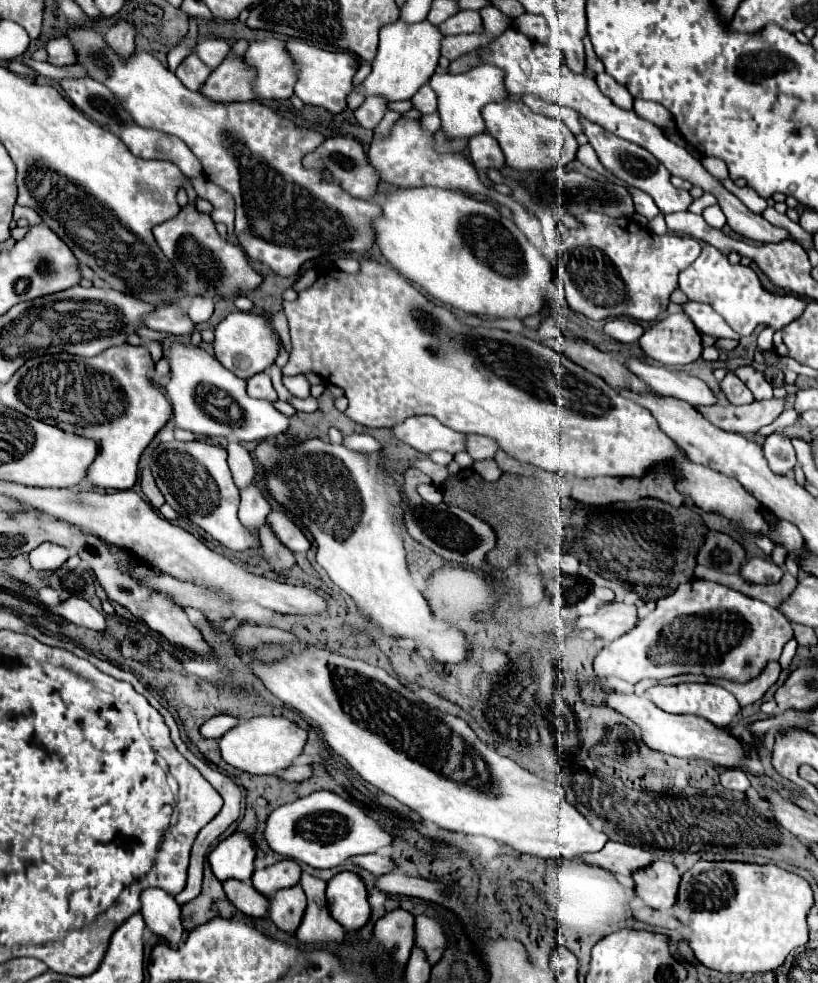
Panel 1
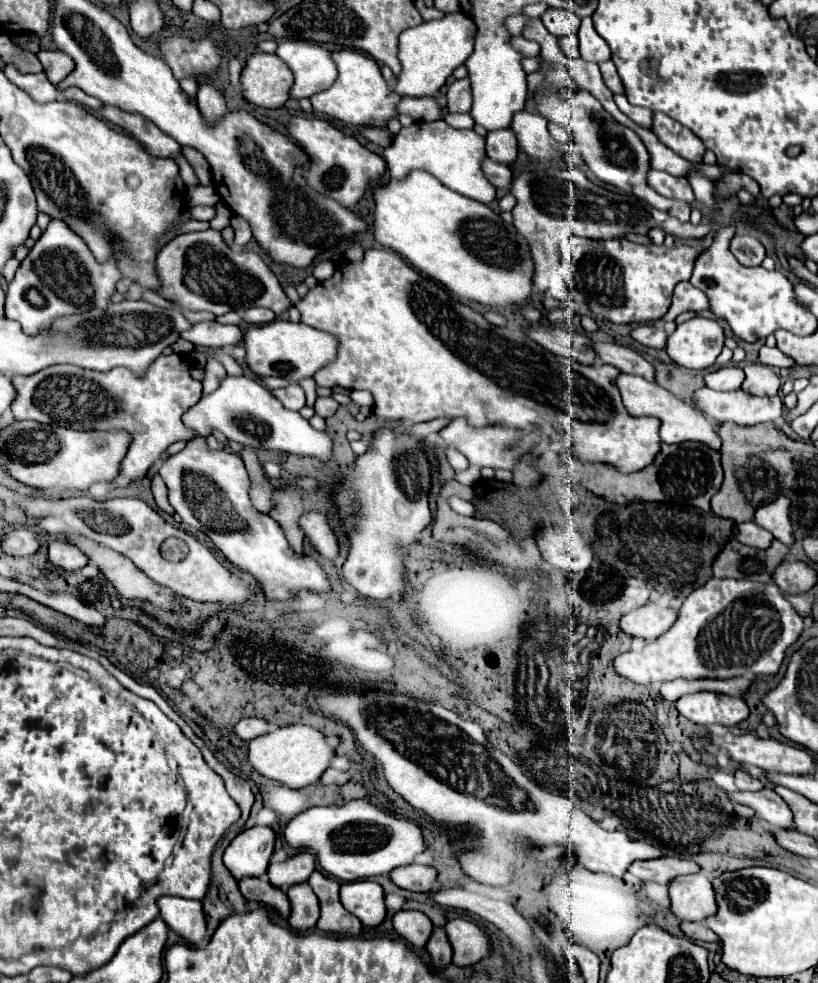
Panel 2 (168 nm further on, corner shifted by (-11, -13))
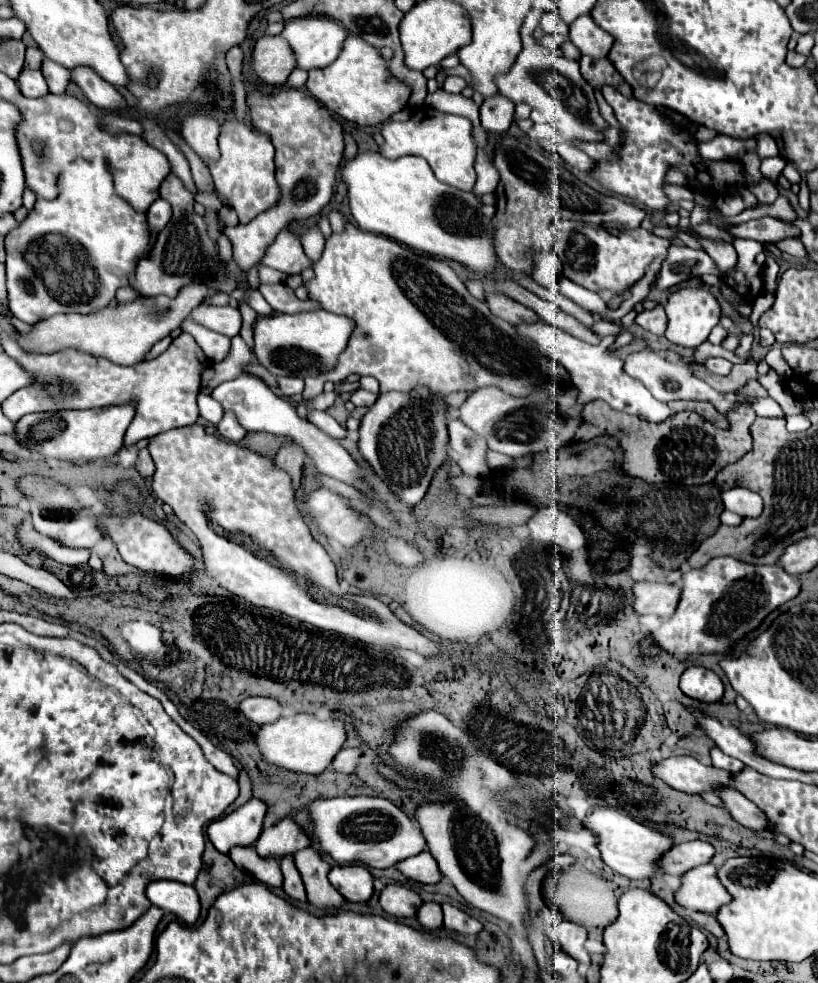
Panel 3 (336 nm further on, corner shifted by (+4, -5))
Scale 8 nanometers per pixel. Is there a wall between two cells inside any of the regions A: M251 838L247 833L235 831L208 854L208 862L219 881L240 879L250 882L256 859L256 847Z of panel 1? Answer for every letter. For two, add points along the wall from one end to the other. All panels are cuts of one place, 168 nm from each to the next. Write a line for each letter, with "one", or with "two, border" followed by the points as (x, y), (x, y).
A: one

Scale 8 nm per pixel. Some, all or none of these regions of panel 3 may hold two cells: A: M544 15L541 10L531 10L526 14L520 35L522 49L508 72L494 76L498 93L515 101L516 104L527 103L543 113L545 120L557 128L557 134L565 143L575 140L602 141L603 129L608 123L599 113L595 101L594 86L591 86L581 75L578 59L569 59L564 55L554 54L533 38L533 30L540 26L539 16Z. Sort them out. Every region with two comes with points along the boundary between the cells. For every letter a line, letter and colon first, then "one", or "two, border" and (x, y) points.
A: one

